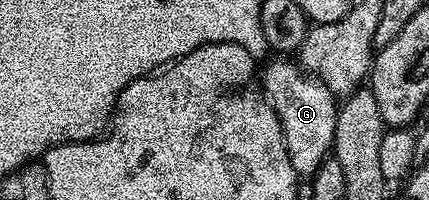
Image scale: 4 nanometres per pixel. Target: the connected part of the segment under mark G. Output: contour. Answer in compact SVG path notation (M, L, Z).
M287 56L276 59L276 62L269 63L264 70L262 67L262 93L279 118L285 148L289 152L289 164L293 164L296 175L314 176L335 145L337 98L324 82L304 70L298 61Z

